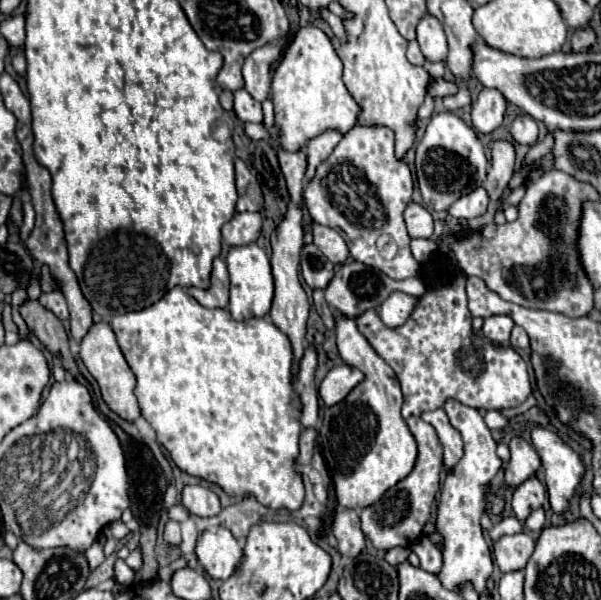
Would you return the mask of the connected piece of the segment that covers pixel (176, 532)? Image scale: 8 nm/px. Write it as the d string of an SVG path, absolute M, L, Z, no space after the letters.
M168 521L162 533L162 541L164 545L180 545L182 537L180 537L180 523L176 521Z

